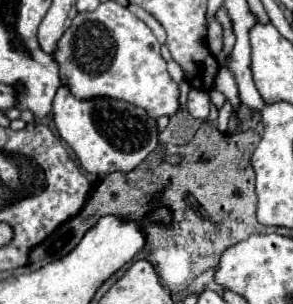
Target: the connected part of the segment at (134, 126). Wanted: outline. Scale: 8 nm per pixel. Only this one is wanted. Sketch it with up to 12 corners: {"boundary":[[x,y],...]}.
{"boundary":[[109,97],[53,99],[59,135],[95,175],[129,173],[157,121]]}

